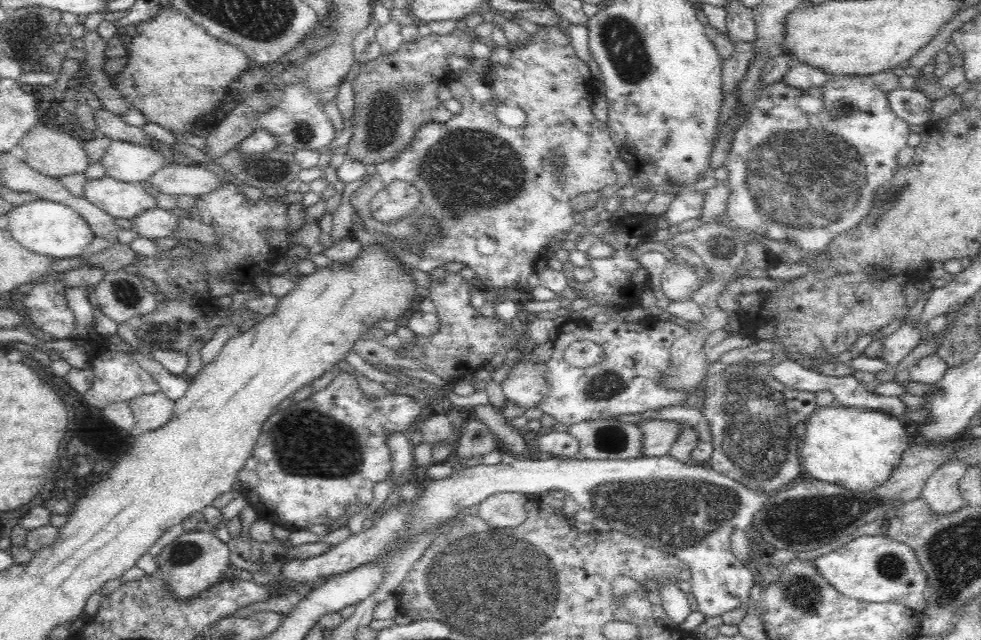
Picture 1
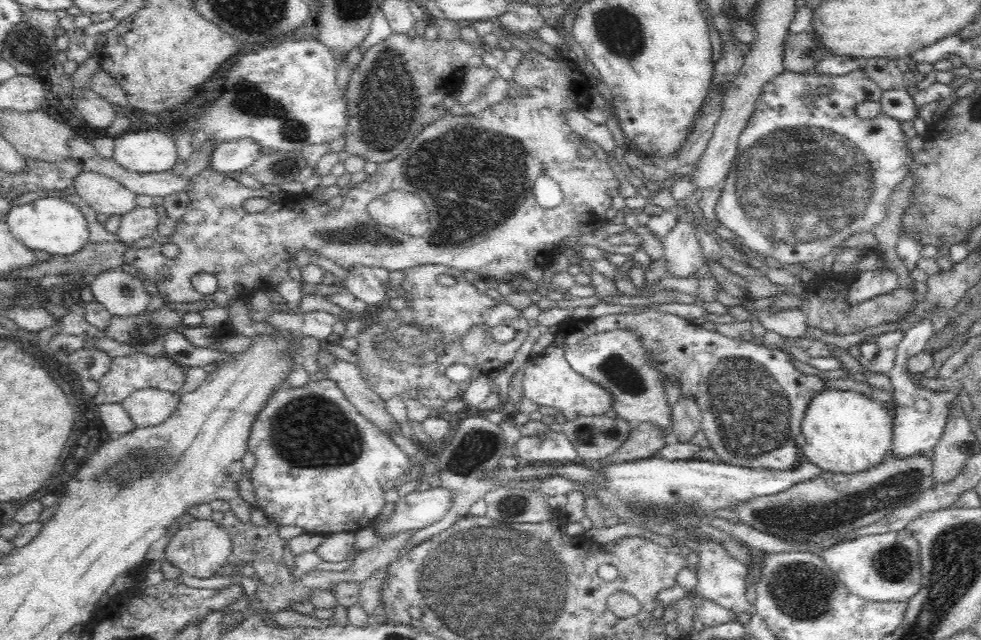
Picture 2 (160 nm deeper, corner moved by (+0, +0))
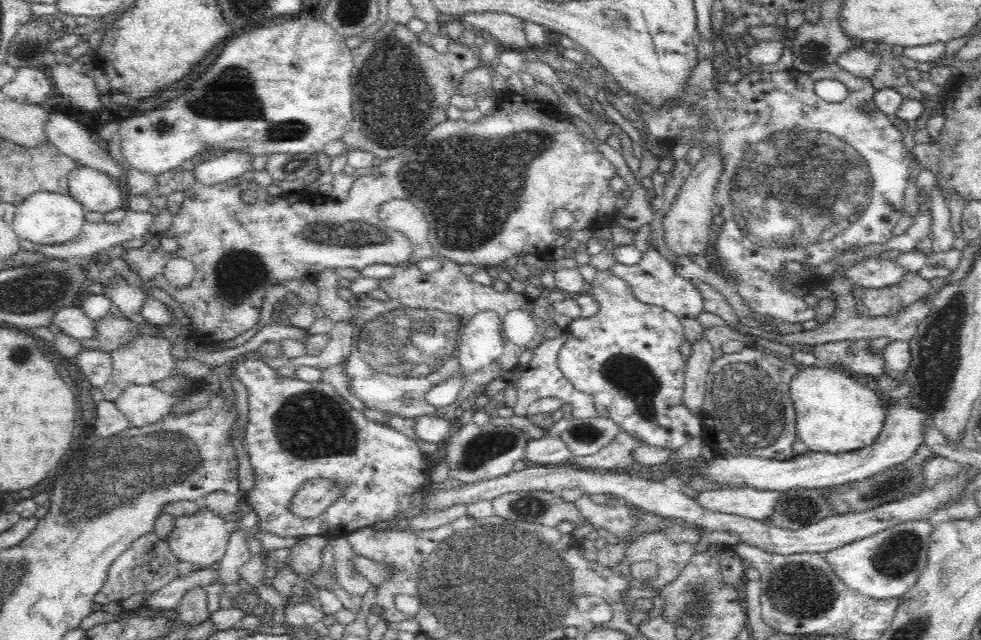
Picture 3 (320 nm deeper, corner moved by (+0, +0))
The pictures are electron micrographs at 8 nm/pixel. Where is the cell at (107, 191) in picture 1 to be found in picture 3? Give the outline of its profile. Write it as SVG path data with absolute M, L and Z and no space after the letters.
M79 166L69 173L68 192L85 211L110 212L125 208L126 193L112 179L96 169Z

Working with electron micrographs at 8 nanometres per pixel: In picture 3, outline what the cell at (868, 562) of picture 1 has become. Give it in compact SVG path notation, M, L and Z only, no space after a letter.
M910 520L830 550L824 557L849 588L875 599L898 598L917 584L920 574L928 565L932 530L934 527L929 520Z

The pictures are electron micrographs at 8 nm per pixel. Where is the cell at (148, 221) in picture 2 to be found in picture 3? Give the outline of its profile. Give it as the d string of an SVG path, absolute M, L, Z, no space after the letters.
M127 210L125 217L120 222L108 223L107 221L101 221L94 223L85 221L82 228L80 228L80 232L70 238L68 242L62 242L62 244L36 244L34 248L38 253L48 258L80 260L84 256L95 255L108 247L122 244L132 238L141 238L150 230L152 218L153 216L148 211L136 212Z

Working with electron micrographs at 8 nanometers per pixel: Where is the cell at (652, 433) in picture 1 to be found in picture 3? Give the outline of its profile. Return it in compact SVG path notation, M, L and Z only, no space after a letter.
M620 431L598 452L588 456L571 455L566 460L566 464L580 469L597 469L607 472L620 468L628 470L636 465L632 450L638 448L641 443L638 437Z

